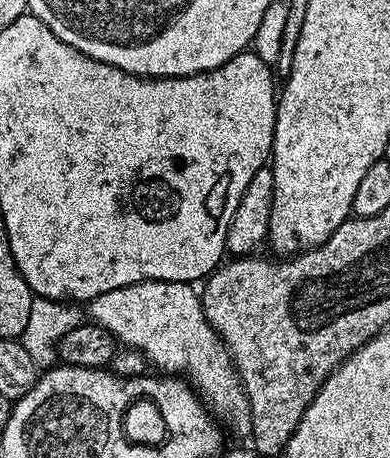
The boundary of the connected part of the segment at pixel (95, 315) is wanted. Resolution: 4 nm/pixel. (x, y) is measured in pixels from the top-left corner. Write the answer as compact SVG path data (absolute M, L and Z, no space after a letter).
M147 280L130 286L122 286L118 290L110 290L98 298L94 298L87 305L91 323L105 328L111 336L125 349L136 349L144 355L153 369L161 373L183 378L192 385L193 392L199 396L205 408L222 422L223 427L229 433L236 436L251 437L252 415L250 414L250 402L236 373L236 367L232 364L232 356L228 347L221 340L220 335L210 326L210 322L204 313L204 301L201 293L196 292L191 283L170 282L169 280Z

